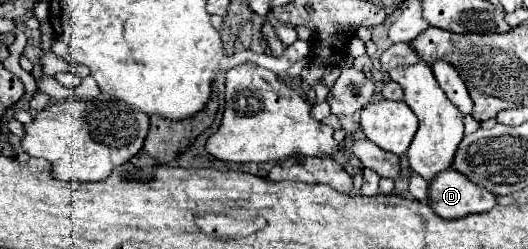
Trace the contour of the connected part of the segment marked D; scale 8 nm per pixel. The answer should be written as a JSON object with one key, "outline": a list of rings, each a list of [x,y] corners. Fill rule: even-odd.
{"outline":[[[453,168],[437,174],[437,178],[431,180],[429,192],[431,192],[429,204],[441,218],[463,218],[467,214],[481,214],[481,212],[491,210],[497,204],[495,196],[491,192],[487,192],[485,188],[479,188],[479,184],[471,184],[471,180],[467,180],[467,176],[461,176]]]}

